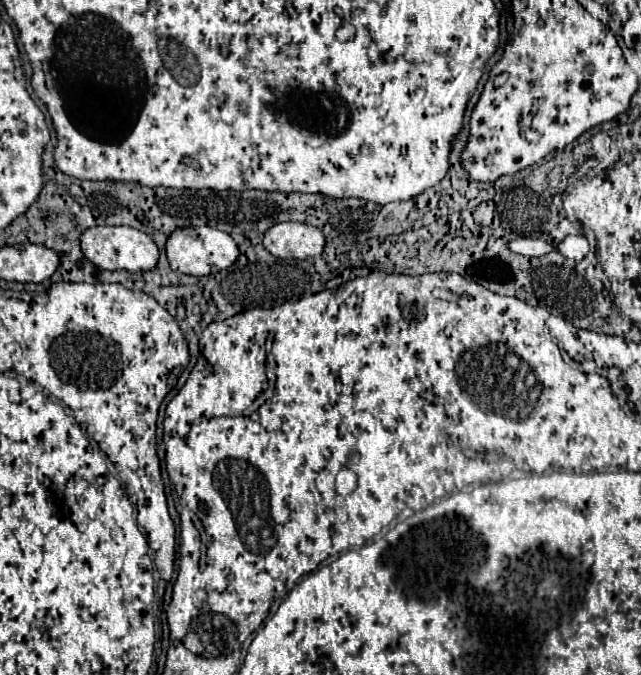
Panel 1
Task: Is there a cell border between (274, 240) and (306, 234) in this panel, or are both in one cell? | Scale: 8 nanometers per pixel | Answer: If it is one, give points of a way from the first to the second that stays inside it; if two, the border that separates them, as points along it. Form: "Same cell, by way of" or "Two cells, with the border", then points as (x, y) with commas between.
Same cell, by way of (305, 229)

